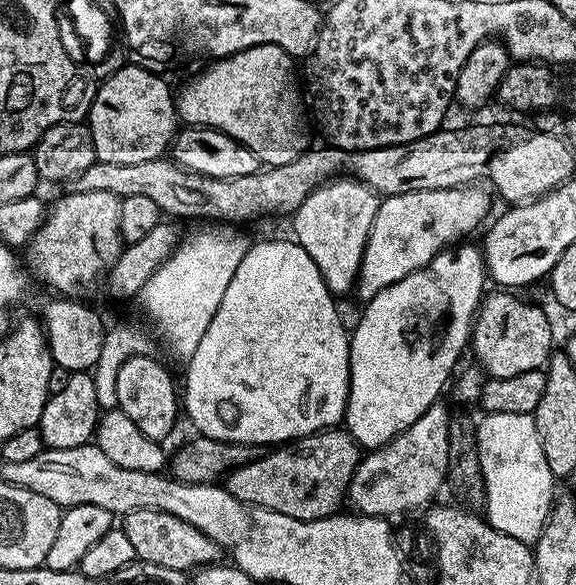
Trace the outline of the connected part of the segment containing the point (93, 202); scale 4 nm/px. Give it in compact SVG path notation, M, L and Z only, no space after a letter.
M68 192L48 207L39 232L31 236L23 250L28 273L65 296L85 296L88 290L106 281L110 268L123 249L119 232L121 199L112 192Z

